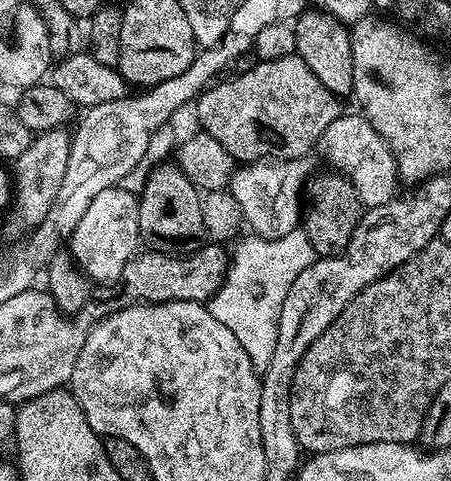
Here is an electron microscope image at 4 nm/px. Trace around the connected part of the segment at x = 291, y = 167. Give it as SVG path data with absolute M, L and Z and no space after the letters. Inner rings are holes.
M295 157L293 161L261 161L245 164L233 172L230 191L234 199L238 199L247 228L253 234L266 240L278 239L298 228L302 221L302 194L314 169L310 162L308 157Z

